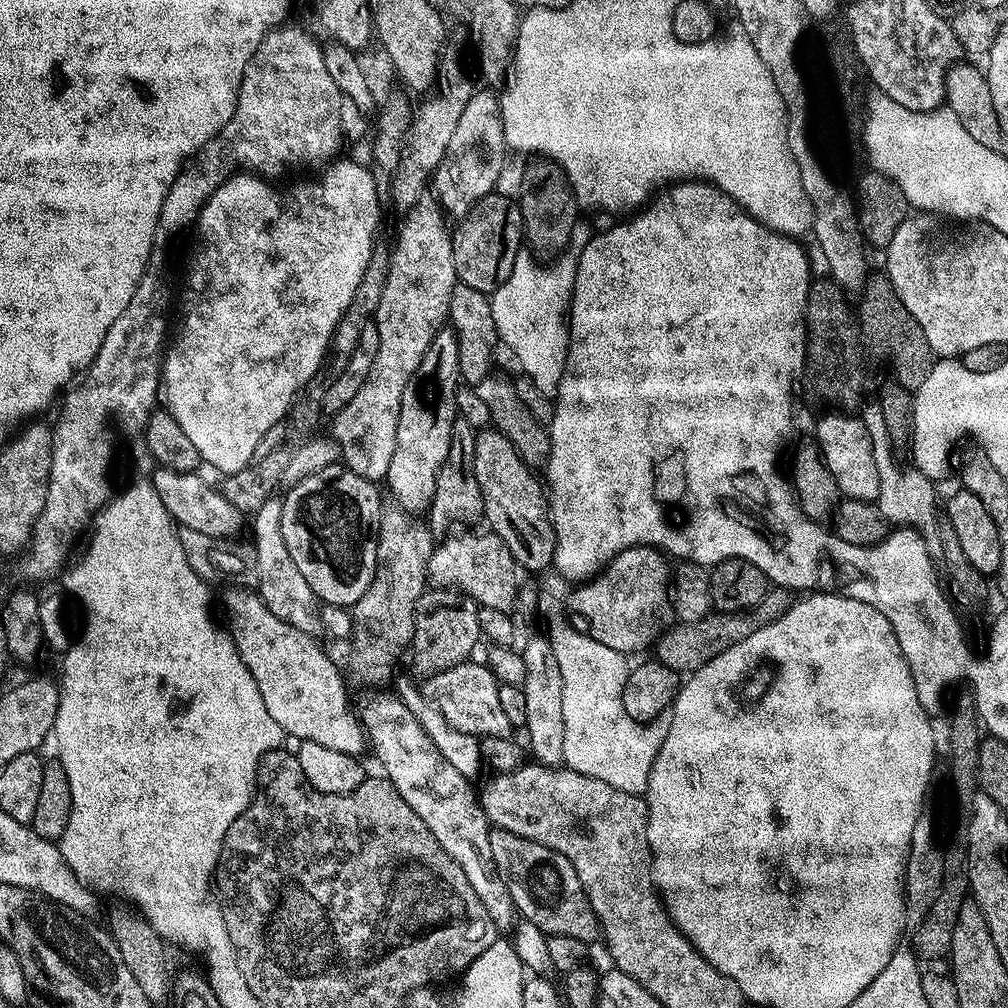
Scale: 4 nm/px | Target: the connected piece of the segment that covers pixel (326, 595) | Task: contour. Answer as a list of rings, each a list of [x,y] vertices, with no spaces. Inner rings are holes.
[[[337,462],[326,470],[318,470],[318,474],[302,478],[302,482],[291,485],[289,492],[283,493],[282,539],[286,541],[286,550],[290,550],[290,558],[294,558],[302,578],[310,582],[317,601],[325,605],[355,606],[374,578],[382,515],[380,492],[376,488],[379,487],[373,481]]]

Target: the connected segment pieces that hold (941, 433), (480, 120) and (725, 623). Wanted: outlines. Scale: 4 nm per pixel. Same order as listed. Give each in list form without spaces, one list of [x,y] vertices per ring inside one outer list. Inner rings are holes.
[[[960,358],[937,359],[914,392],[910,433],[911,463],[934,482],[941,482],[948,476],[948,459],[952,456],[952,447],[967,432],[980,442],[982,451],[987,456],[990,455],[994,406],[1002,406],[1002,390],[994,383],[993,373],[974,374],[974,370],[966,370],[964,361]]]
[[[473,91],[430,185],[431,191],[436,191],[435,203],[449,217],[462,218],[484,196],[493,195],[495,188],[492,187],[504,172],[506,153],[504,124],[499,115],[500,104],[494,92]]]
[[[773,587],[758,602],[755,607],[746,612],[718,612],[704,616],[698,622],[673,623],[667,630],[661,632],[659,640],[654,645],[655,659],[664,667],[674,670],[677,674],[697,672],[710,658],[718,658],[722,650],[730,650],[738,642],[750,638],[754,630],[777,620],[786,609],[792,607],[794,596],[789,589]]]

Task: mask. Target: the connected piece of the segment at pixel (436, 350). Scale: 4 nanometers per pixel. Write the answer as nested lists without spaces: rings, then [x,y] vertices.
[[[445,326],[432,339],[418,370],[410,378],[406,390],[402,390],[394,458],[390,458],[386,485],[396,495],[395,503],[405,511],[416,514],[422,508],[431,509],[438,470],[440,464],[446,462],[452,427],[458,419],[455,392],[461,386],[459,340],[456,332]]]

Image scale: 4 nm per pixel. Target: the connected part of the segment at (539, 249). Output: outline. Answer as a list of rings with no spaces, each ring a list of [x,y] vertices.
[[[548,160],[536,163],[540,164],[534,164],[526,169],[524,177],[520,180],[518,203],[524,223],[523,243],[527,251],[541,261],[548,262],[559,257],[559,252],[571,242],[572,231],[576,228],[578,205],[564,171]]]

